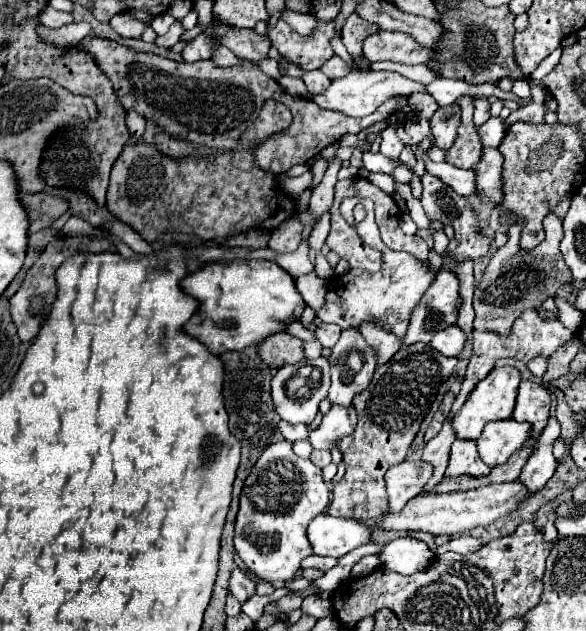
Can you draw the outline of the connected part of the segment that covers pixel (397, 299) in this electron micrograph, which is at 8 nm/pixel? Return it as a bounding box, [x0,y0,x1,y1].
[316,249,434,339]

